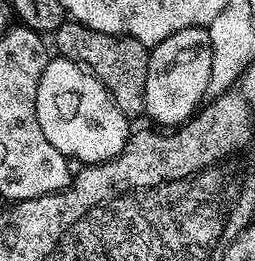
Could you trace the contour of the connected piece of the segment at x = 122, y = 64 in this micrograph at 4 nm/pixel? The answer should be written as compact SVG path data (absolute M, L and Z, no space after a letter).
M70 19L64 20L61 28L56 29L53 34L53 49L60 57L67 57L70 61L76 61L78 65L95 76L97 80L104 85L117 107L129 119L144 116L143 108L145 107L145 79L149 75L149 49L148 46L137 43L137 39L132 37L114 37L101 31L93 31L85 27L79 21Z

